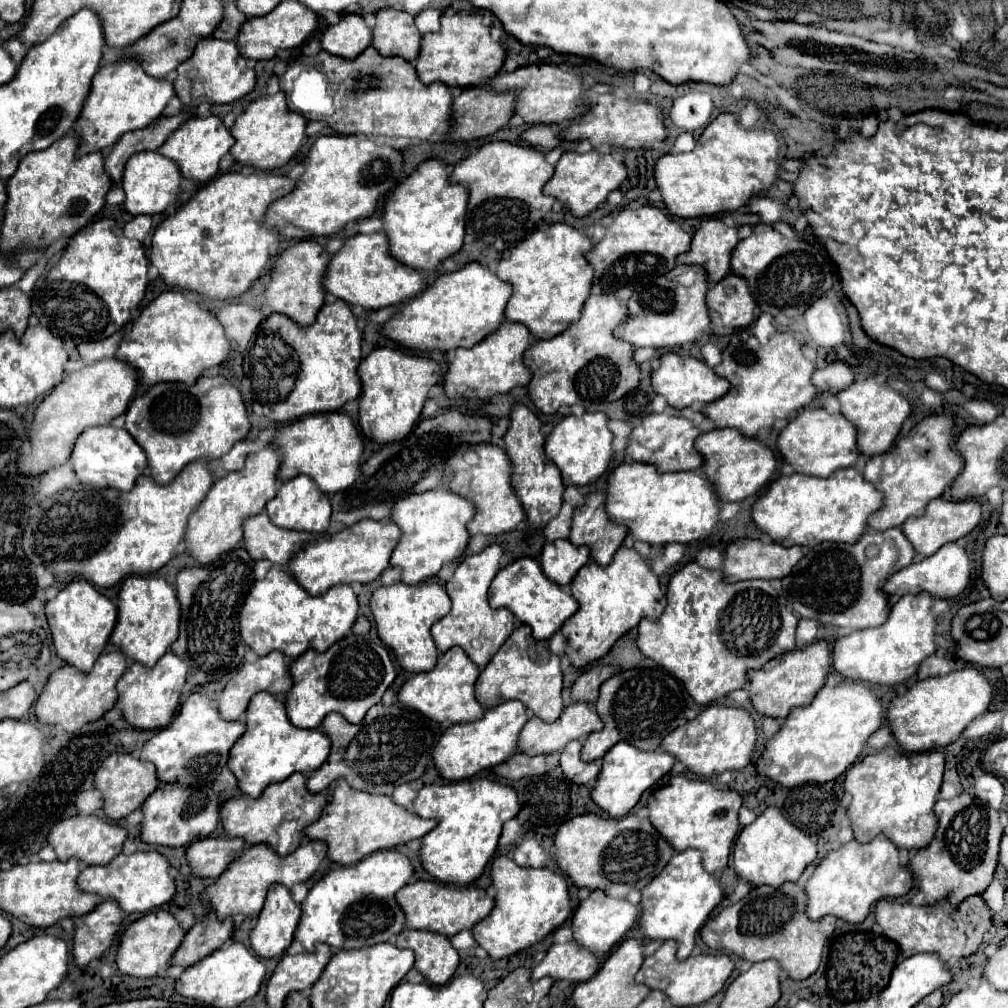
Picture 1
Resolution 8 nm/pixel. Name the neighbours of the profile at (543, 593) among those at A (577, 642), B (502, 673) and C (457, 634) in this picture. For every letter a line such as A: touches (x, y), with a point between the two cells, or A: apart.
A: touches (575, 611)
B: touches (532, 632)
C: touches (499, 607)

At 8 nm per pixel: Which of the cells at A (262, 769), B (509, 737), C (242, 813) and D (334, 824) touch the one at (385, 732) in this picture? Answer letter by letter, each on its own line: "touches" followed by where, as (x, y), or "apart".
A: touches (328, 752)
B: touches (432, 752)
C: touches (310, 791)
D: touches (356, 789)

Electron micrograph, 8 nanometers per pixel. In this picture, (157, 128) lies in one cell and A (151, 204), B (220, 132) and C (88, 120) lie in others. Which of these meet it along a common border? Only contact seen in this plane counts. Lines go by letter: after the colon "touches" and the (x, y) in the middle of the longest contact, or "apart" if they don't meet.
A: touches (130, 157)
B: touches (174, 130)
C: touches (131, 131)

